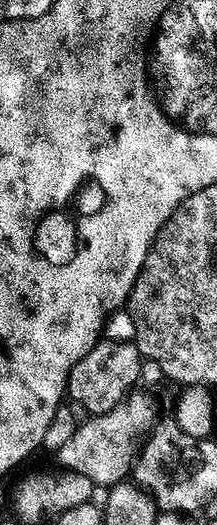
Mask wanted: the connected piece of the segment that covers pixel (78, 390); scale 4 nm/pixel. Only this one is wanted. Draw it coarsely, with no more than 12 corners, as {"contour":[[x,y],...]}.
{"contour":[[105,339],[66,378],[90,417],[135,390],[144,360],[133,342]]}

